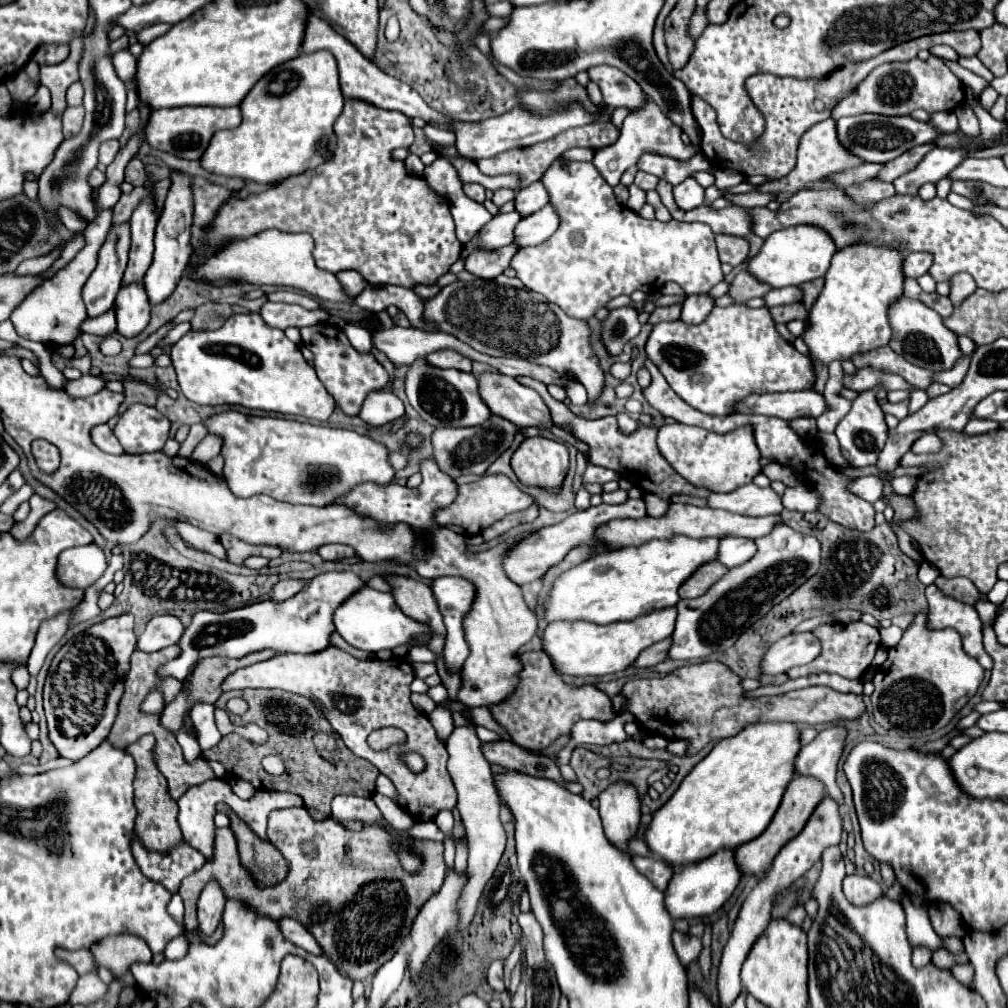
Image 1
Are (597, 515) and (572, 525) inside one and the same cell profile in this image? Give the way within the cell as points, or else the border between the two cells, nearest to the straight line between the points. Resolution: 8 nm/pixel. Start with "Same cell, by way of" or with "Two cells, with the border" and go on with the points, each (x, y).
Same cell, by way of (584, 522)

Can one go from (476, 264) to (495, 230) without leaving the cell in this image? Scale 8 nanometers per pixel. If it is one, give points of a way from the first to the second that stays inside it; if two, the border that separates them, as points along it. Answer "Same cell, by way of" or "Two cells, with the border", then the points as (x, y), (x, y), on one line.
Two cells, with the border (465, 259), (476, 251), (478, 247), (486, 248), (488, 251), (495, 251), (497, 248), (508, 246), (514, 241)

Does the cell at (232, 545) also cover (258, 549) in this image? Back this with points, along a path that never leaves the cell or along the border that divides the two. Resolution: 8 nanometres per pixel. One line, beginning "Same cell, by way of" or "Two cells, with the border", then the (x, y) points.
Same cell, by way of (245, 548)

